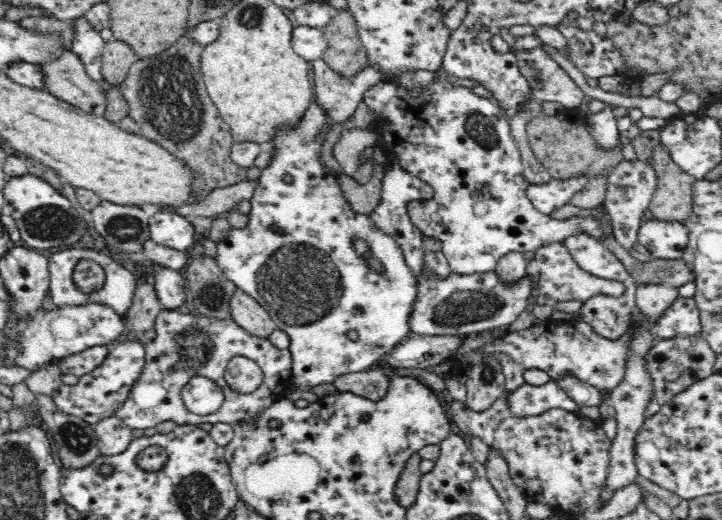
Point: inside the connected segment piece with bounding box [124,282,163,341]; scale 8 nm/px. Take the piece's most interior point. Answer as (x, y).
(141, 316)

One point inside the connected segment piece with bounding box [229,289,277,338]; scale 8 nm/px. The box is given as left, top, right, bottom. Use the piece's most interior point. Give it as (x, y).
(247, 312)

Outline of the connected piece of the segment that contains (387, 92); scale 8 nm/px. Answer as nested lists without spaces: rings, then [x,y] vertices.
[[[441,67],[438,71],[436,71],[436,80],[430,84],[430,86],[426,86],[426,88],[414,88],[414,90],[407,90],[407,88],[404,88],[400,84],[395,84],[395,82],[386,82],[386,81],[379,81],[376,86],[372,86],[370,90],[366,91],[363,96],[363,103],[366,104],[370,110],[374,111],[375,114],[375,120],[374,124],[378,123],[379,121],[383,120],[385,122],[384,125],[380,125],[379,127],[374,128],[372,124],[372,131],[376,135],[376,143],[379,144],[379,147],[382,148],[382,151],[386,151],[388,155],[390,155],[390,160],[388,164],[384,164],[384,167],[386,165],[389,165],[392,162],[397,161],[397,163],[402,167],[402,170],[405,170],[406,172],[409,172],[412,176],[418,177],[420,180],[424,181],[428,186],[431,186],[431,190],[433,191],[433,196],[429,199],[414,199],[411,200],[408,204],[408,212],[410,220],[412,221],[412,224],[423,234],[423,236],[430,236],[436,238],[436,240],[440,240],[442,242],[442,252],[445,254],[445,257],[447,258],[450,272],[454,271],[454,273],[462,274],[462,275],[471,275],[478,272],[490,272],[492,270],[495,270],[498,260],[502,258],[505,254],[508,254],[508,252],[536,252],[537,248],[545,247],[546,244],[552,244],[552,243],[560,243],[564,238],[568,238],[568,236],[576,236],[578,232],[581,232],[582,234],[587,234],[587,236],[593,236],[593,238],[597,238],[600,242],[604,243],[606,242],[606,238],[613,238],[613,232],[612,232],[612,223],[610,223],[610,217],[608,217],[608,213],[605,211],[603,215],[594,215],[594,216],[587,216],[587,217],[581,217],[580,215],[576,215],[570,218],[567,218],[566,220],[556,220],[554,217],[546,214],[542,214],[541,212],[538,212],[534,208],[534,205],[530,202],[530,199],[526,196],[526,189],[529,186],[528,180],[522,175],[523,167],[522,167],[522,159],[521,159],[521,153],[519,152],[518,146],[516,145],[516,142],[513,140],[511,136],[511,129],[509,128],[509,123],[507,121],[504,121],[504,115],[502,115],[502,111],[500,111],[500,107],[498,107],[498,103],[496,103],[493,99],[488,99],[485,97],[481,97],[479,95],[476,95],[470,88],[464,88],[464,86],[456,86],[456,84],[450,84],[450,76],[447,75],[447,73],[443,70]]]

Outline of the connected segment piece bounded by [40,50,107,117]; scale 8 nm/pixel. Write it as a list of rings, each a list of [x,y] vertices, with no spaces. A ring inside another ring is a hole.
[[[66,50],[62,56],[58,56],[52,62],[40,65],[43,71],[43,80],[45,80],[46,90],[60,100],[70,103],[75,107],[82,109],[84,112],[106,116],[106,93],[101,89],[99,82],[94,81],[86,74],[86,69],[82,65],[79,56],[72,53],[72,50]]]

